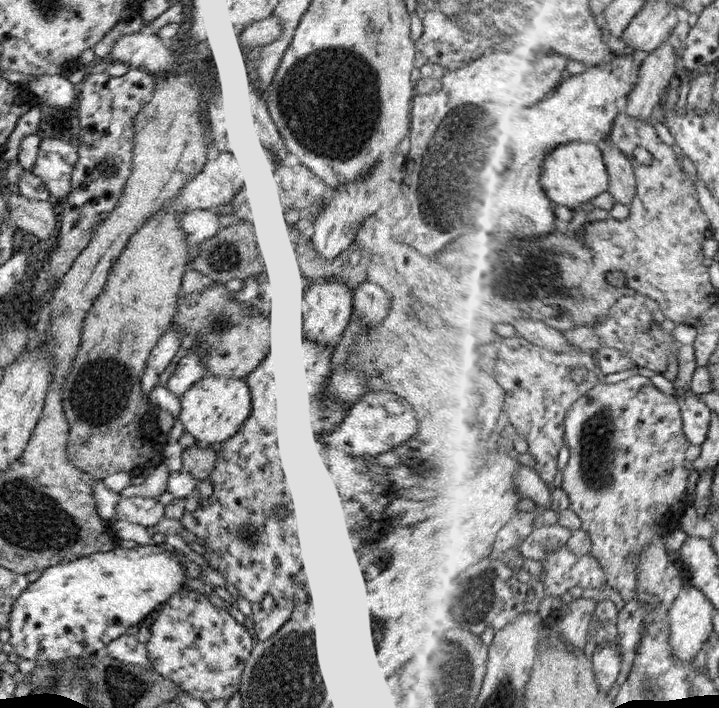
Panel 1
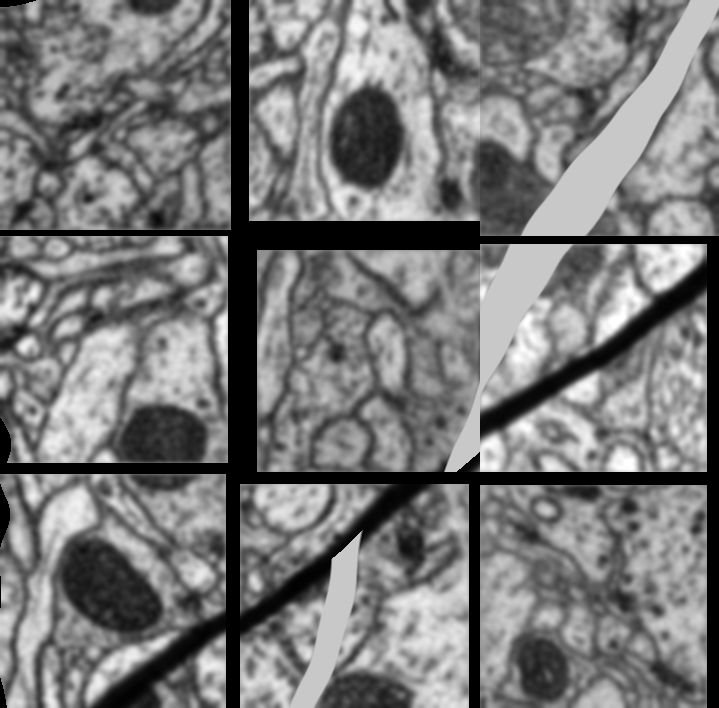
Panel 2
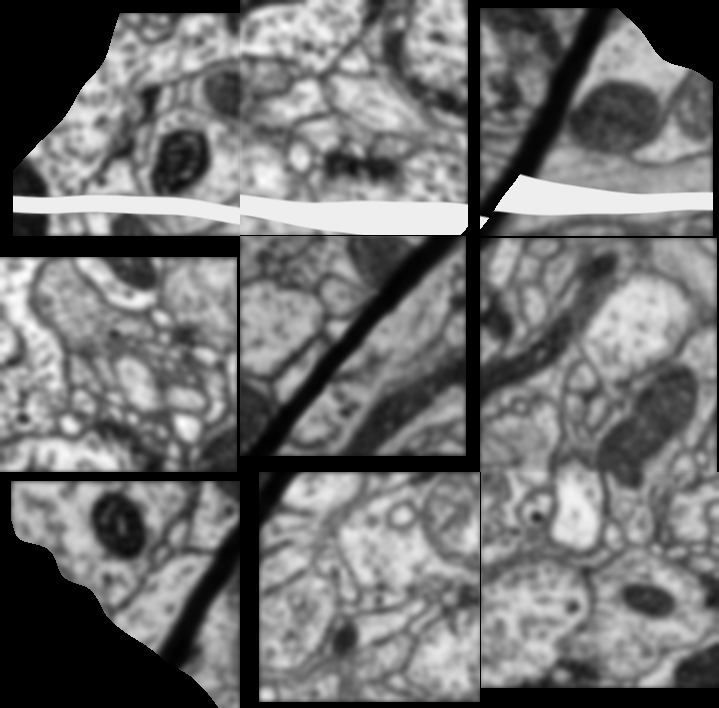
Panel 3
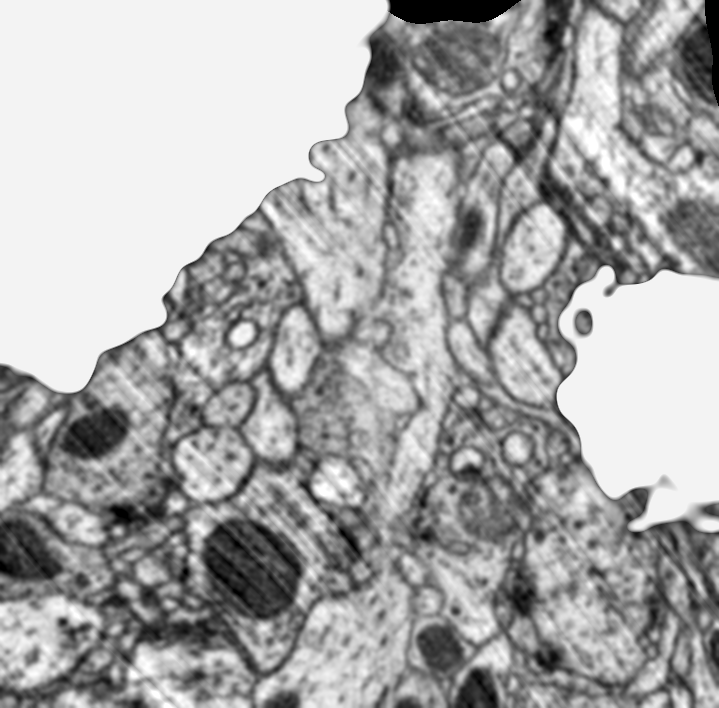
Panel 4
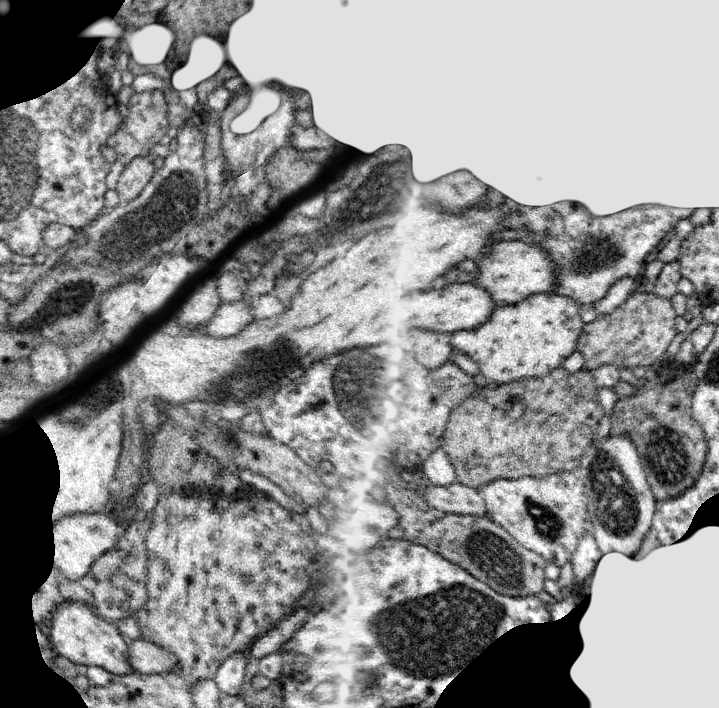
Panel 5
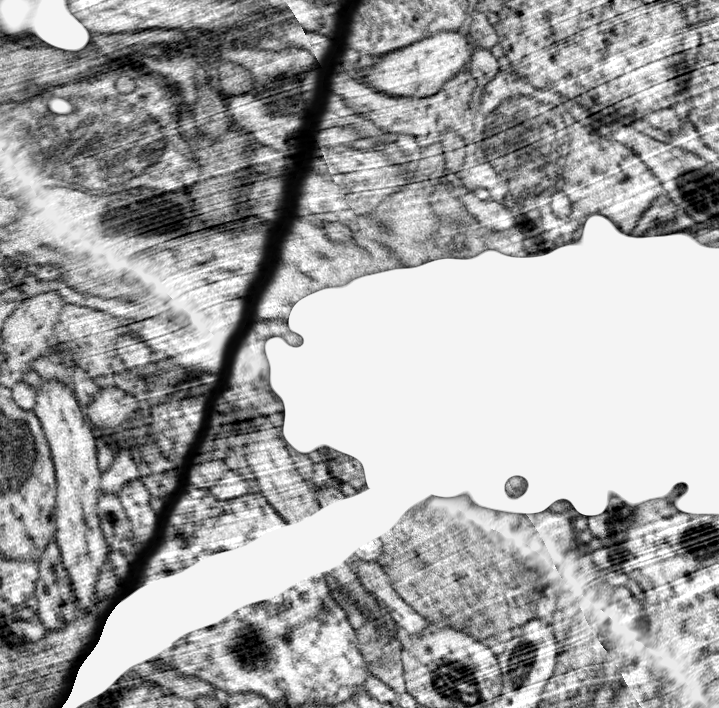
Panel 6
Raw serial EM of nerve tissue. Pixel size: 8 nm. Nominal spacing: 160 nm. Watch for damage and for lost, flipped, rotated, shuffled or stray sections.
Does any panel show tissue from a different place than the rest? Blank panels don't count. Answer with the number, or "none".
none

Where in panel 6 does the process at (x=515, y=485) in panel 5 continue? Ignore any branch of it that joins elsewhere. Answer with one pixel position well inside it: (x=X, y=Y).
(x=445, y=668)

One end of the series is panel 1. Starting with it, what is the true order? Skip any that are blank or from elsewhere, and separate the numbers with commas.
1, 2, 4, 6, 3, 5

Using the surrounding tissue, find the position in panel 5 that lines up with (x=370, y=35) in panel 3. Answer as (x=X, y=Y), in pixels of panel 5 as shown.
(x=328, y=583)

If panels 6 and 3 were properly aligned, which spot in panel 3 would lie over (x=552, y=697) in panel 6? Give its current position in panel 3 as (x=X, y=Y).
(x=81, y=293)

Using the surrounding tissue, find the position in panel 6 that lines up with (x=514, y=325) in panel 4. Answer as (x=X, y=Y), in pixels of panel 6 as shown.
(x=353, y=74)

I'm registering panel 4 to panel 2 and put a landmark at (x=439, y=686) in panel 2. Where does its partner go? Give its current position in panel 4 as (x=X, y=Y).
(x=353, y=679)

